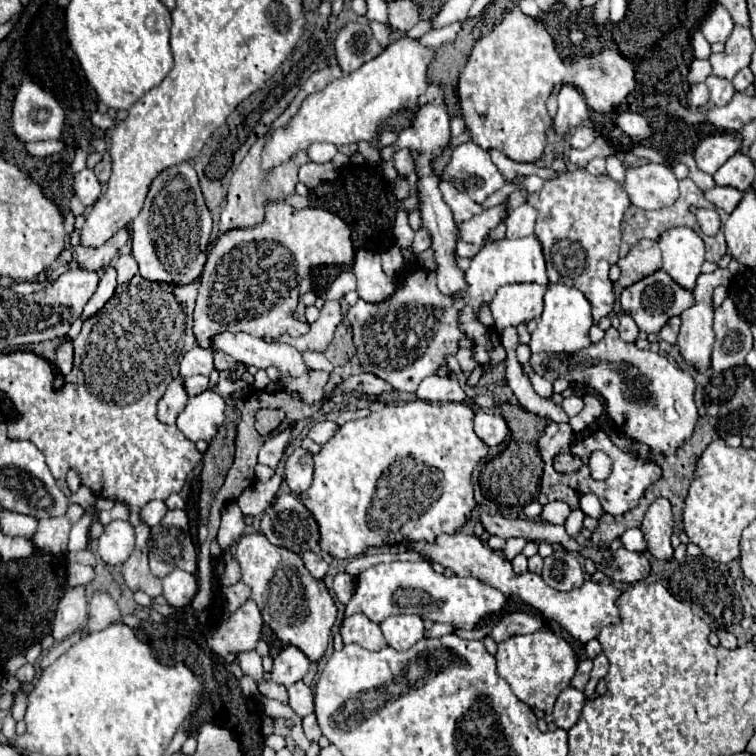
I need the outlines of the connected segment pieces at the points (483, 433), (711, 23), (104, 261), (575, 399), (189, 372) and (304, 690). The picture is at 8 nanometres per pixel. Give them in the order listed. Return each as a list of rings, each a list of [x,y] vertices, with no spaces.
[[[478,412],[474,416],[474,432],[488,446],[500,446],[510,434],[508,424],[500,414],[486,414],[486,412]]]
[[[718,4],[714,6],[714,14],[710,14],[710,18],[706,18],[706,22],[702,22],[700,32],[704,34],[704,38],[714,44],[714,42],[726,42],[726,38],[730,36],[734,24],[730,14]]]
[[[130,228],[120,230],[118,234],[114,234],[104,246],[96,248],[88,248],[84,244],[74,246],[72,254],[76,258],[76,266],[80,270],[102,270],[104,266],[108,266],[120,252],[120,248],[126,244],[126,240],[130,238]]]
[[[570,396],[570,398],[564,398],[564,402],[562,402],[562,408],[568,416],[576,416],[582,410],[582,406],[584,406],[584,402],[580,396]]]
[[[192,348],[190,352],[184,354],[182,362],[180,362],[180,376],[188,378],[188,376],[196,376],[196,374],[204,374],[208,376],[214,370],[214,360],[212,360],[212,350],[206,348]]]
[[[296,682],[294,686],[288,688],[288,704],[290,708],[294,708],[296,714],[300,716],[308,716],[314,712],[314,698],[312,698],[312,690],[308,684],[304,682]]]

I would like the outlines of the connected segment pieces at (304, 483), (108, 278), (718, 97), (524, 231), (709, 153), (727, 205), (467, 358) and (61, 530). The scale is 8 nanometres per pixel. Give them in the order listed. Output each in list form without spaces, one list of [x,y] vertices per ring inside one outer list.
[[[302,448],[294,450],[290,454],[290,458],[286,460],[286,474],[284,474],[284,480],[288,484],[288,488],[294,492],[294,494],[300,494],[304,492],[306,488],[310,488],[310,482],[312,482],[312,466],[310,464],[304,464],[302,462],[302,456],[306,452]]]
[[[108,266],[104,272],[102,272],[102,278],[100,278],[100,284],[98,284],[98,290],[94,292],[94,296],[90,298],[90,302],[84,306],[84,312],[82,312],[82,318],[90,318],[94,316],[114,294],[116,290],[116,268],[114,266]]]
[[[708,76],[706,78],[706,86],[710,90],[710,102],[714,106],[726,106],[730,102],[730,98],[734,96],[734,86],[730,80],[724,80],[724,78],[714,78],[714,76]]]
[[[522,204],[512,210],[506,218],[506,238],[522,238],[534,232],[536,224],[536,210],[530,204]]]
[[[740,132],[704,136],[694,152],[698,168],[706,174],[714,174],[732,154],[736,154],[740,144],[742,144]]]
[[[714,186],[712,190],[706,192],[706,198],[716,206],[716,208],[722,208],[724,212],[732,214],[734,208],[738,206],[738,202],[742,200],[742,192],[740,190],[734,190],[730,186]]]
[[[462,342],[462,346],[460,346],[460,350],[458,350],[458,354],[456,354],[456,360],[460,362],[460,366],[462,366],[462,370],[466,372],[466,374],[470,374],[474,368],[476,368],[476,360],[474,360],[474,348],[472,348],[472,342]]]
[[[72,504],[68,508],[68,512],[62,518],[50,518],[46,520],[46,528],[44,528],[44,520],[38,522],[38,530],[34,534],[34,542],[40,550],[46,552],[66,552],[66,544],[68,544],[68,534],[74,522],[78,522],[82,518],[82,506]]]

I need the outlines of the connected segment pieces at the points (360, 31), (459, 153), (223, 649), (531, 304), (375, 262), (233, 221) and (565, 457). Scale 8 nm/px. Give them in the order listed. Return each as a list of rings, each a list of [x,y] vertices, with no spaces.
[[[364,22],[346,24],[334,40],[336,58],[344,74],[358,70],[358,66],[382,54],[384,46],[374,38],[372,30]]]
[[[474,142],[452,148],[452,158],[444,170],[444,176],[456,178],[458,184],[468,190],[470,198],[478,204],[506,184],[504,176],[492,164],[490,154]]]
[[[254,600],[242,604],[228,620],[224,620],[218,628],[212,628],[206,642],[212,652],[222,658],[230,654],[254,650],[260,640],[262,630],[262,614]]]
[[[510,284],[502,286],[490,304],[496,328],[518,326],[528,320],[538,320],[544,306],[544,292],[548,286],[540,284]]]
[[[356,250],[352,272],[358,280],[356,292],[366,302],[382,302],[382,298],[388,298],[394,294],[396,278],[386,276],[380,266],[380,254],[370,250]]]
[[[260,138],[252,148],[250,154],[242,160],[242,164],[238,166],[238,170],[232,176],[232,182],[228,186],[228,196],[226,196],[226,206],[220,212],[220,230],[218,234],[226,234],[234,228],[254,228],[260,222],[264,222],[264,210],[268,204],[274,202],[282,202],[286,200],[290,194],[294,194],[294,186],[298,182],[298,168],[306,162],[310,162],[310,158],[306,154],[296,154],[288,164],[282,164],[278,168],[274,168],[270,174],[262,174],[260,170],[260,154],[262,154],[262,146],[266,144],[266,138]]]
[[[560,454],[556,460],[554,460],[554,468],[558,472],[572,472],[574,468],[578,468],[576,464],[580,464],[580,458],[574,458],[572,454]]]

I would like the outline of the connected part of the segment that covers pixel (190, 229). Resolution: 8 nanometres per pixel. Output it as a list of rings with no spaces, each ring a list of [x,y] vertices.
[[[182,162],[166,168],[152,182],[142,212],[132,220],[132,256],[138,262],[140,276],[152,282],[194,282],[202,274],[210,234],[212,216],[192,164]]]

